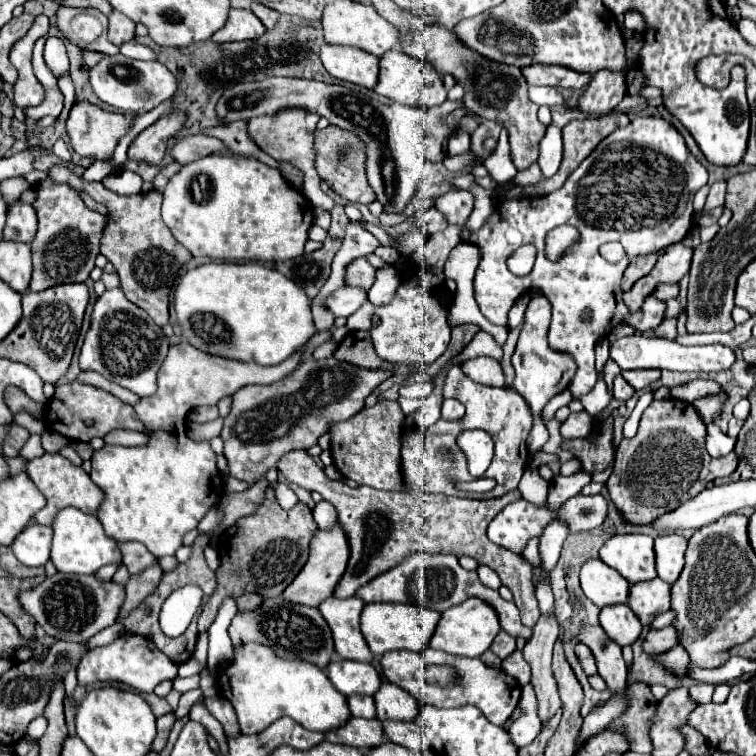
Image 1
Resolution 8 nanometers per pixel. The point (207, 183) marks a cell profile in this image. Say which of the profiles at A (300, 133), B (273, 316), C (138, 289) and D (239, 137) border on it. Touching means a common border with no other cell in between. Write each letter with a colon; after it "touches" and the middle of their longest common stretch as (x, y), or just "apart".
A: touches (307, 198)
B: touches (243, 261)
C: touches (170, 229)
D: touches (245, 155)

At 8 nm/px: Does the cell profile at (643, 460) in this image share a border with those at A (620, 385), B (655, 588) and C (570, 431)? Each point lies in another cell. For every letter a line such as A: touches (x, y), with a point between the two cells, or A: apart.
A: apart
B: apart
C: apart

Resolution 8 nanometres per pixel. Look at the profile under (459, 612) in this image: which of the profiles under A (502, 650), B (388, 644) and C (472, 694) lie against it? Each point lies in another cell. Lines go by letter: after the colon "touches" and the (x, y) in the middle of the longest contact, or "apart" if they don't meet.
A: touches (494, 638)
B: touches (434, 630)
C: touches (452, 653)

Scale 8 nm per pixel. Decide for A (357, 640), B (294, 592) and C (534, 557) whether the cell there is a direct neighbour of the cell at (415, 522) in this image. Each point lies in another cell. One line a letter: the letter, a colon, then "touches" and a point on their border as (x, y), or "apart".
A: touches (343, 597)
B: touches (349, 554)
C: touches (526, 560)

